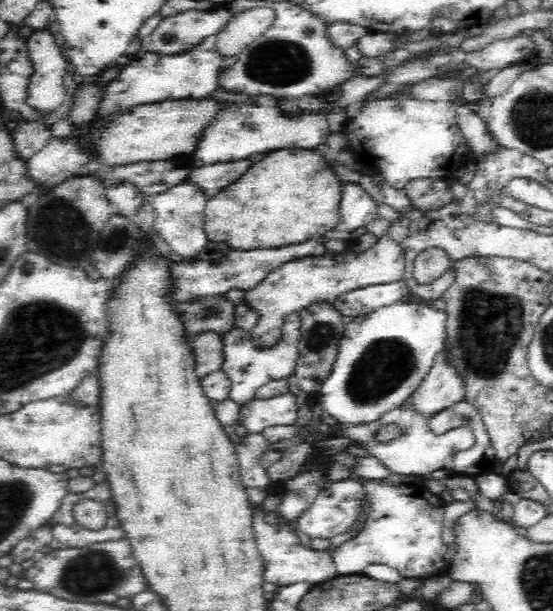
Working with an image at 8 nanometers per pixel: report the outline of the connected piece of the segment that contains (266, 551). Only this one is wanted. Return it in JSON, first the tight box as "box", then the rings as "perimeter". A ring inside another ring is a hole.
{"box":[252,505,339,586],"perimeter":[[[261,505],[253,508],[252,529],[255,535],[258,551],[265,563],[264,581],[278,586],[289,586],[298,582],[311,584],[328,581],[339,573],[335,568],[330,549],[314,550],[302,545],[298,537],[298,529],[288,525],[288,520],[281,519],[276,525],[266,523],[265,514],[268,510]]]}

